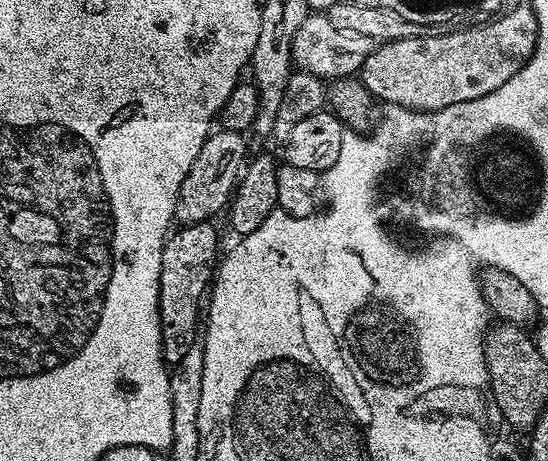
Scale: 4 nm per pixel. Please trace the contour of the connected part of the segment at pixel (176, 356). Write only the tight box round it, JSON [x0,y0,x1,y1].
[160,222,220,365]

